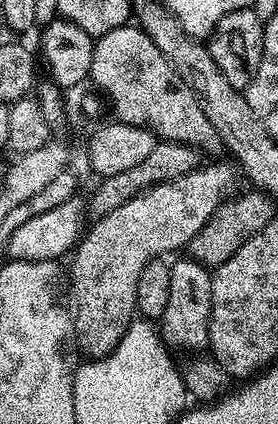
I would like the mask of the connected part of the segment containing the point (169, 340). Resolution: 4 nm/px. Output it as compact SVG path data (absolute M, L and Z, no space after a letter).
M183 257L170 263L168 306L160 320L160 338L167 348L198 353L210 342L211 272L195 259Z

